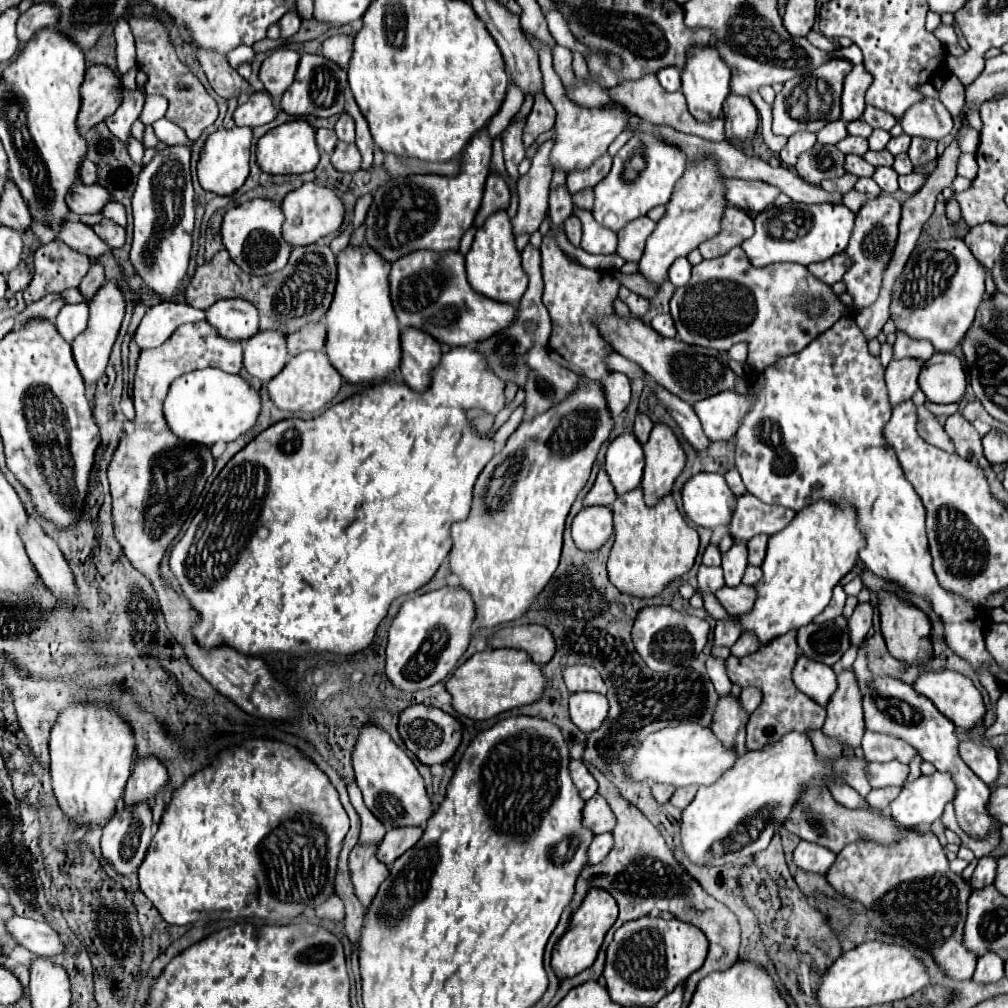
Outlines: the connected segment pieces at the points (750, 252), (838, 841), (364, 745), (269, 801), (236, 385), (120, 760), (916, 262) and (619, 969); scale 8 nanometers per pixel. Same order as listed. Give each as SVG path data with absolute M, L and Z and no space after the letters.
M788 203L784 207L772 205L764 209L756 215L754 225L754 235L742 243L742 249L754 267L770 263L798 263L806 267L816 261L826 261L846 249L854 229L854 213L846 205Z
M806 785L800 791L800 799L794 803L794 809L790 811L790 817L786 817L786 821L782 823L784 827L798 831L798 837L816 845L822 845L834 853L840 853L842 847L846 847L848 843L860 839L860 837L868 837L882 841L882 843L892 843L894 837L898 837L898 825L894 825L894 821L874 815L870 811L864 809L846 809L840 803L834 801L834 797L830 795L830 791L822 785Z
M366 725L360 731L352 757L356 783L364 795L364 803L372 811L372 815L384 823L386 829L426 825L426 821L434 813L434 805L426 793L424 779L418 773L414 761L384 731L374 725Z
M246 739L246 743L230 748L230 751L220 753L218 759L212 761L212 765L196 775L192 775L180 789L174 791L170 805L166 807L160 827L156 835L152 837L150 849L146 853L144 863L138 869L138 879L142 893L158 909L162 919L170 925L190 925L204 917L202 911L236 911L244 919L262 919L266 923L286 923L288 919L294 919L302 915L308 905L314 909L328 901L330 893L334 893L334 877L338 871L338 853L342 849L342 841L350 829L348 815L338 799L336 789L330 785L328 777L308 759L304 759L294 747L268 741L268 739Z
M198 369L178 377L164 399L164 419L170 431L200 445L214 445L218 441L234 441L244 435L258 419L260 397L240 375L230 375L220 369Z
M90 703L68 705L50 733L50 777L60 809L70 817L74 827L104 827L106 821L122 807L122 793L134 765L134 735L124 719L112 709L100 709Z
M958 237L946 241L918 243L902 275L894 281L890 319L896 331L912 339L926 339L936 351L948 353L966 337L978 303L984 297L984 271L966 243Z
M650 917L628 921L614 933L614 941L606 953L604 979L610 999L622 1007L654 1007L664 995L704 965L706 953L706 935L690 923Z

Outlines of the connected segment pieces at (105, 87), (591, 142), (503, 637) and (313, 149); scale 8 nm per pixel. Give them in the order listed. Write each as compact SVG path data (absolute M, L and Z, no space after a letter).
M92 65L86 69L86 79L80 89L82 107L78 113L78 129L82 133L98 125L118 109L118 105L122 103L120 89L122 77L116 69L110 69L106 65Z
M524 32L526 39L539 54L540 69L544 75L544 93L556 109L556 127L554 127L554 147L550 153L550 163L554 171L572 173L574 169L588 169L602 153L606 153L608 145L622 133L626 125L626 113L620 107L606 107L606 109L588 109L576 103L570 103L564 95L562 81L558 73L552 69L552 54L550 49L539 40L531 38Z
M520 625L520 627L504 627L490 637L490 645L512 647L526 651L534 663L546 665L554 657L554 637L550 629L544 625Z
M294 119L268 131L256 145L256 161L266 173L306 173L318 165L320 151L316 143L316 129L306 119Z

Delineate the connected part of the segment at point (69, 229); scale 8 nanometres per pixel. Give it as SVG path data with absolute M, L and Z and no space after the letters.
M66 221L66 225L62 225L62 231L60 231L60 239L74 251L78 253L84 253L88 255L90 259L98 259L102 257L104 253L112 251L110 245L106 245L96 233L92 227L80 223L80 221Z

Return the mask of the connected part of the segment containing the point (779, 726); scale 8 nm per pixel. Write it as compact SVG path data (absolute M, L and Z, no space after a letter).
M796 631L786 633L782 637L776 637L770 641L760 651L754 651L744 657L728 657L726 659L726 673L734 685L740 685L742 689L746 687L756 687L762 691L762 703L758 709L750 715L748 719L748 737L746 745L750 751L764 749L766 745L778 743L786 733L790 731L800 731L808 733L812 729L820 729L826 719L826 709L820 707L818 703L810 701L804 693L798 693L794 689L794 681L790 677L794 669L794 661L798 661L798 647L796 647Z

